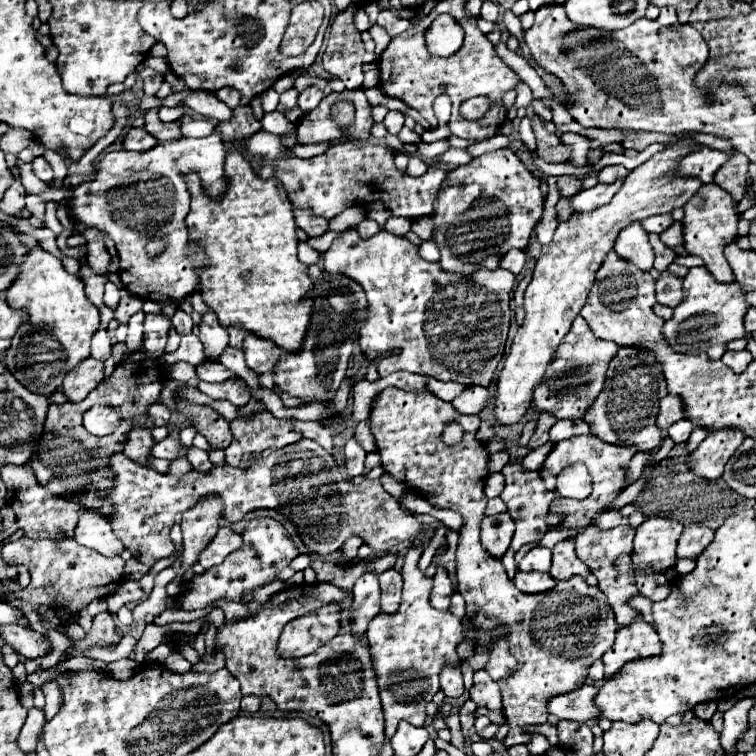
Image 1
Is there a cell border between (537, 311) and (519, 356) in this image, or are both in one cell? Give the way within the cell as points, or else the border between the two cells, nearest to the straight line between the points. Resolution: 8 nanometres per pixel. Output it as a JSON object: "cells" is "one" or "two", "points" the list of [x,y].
{"cells":"one","points":[[530,334]]}

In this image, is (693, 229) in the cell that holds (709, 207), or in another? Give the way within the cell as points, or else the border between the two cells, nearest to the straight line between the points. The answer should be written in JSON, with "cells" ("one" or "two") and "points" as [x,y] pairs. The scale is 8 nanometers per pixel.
{"cells":"one","points":[[698,216]]}

